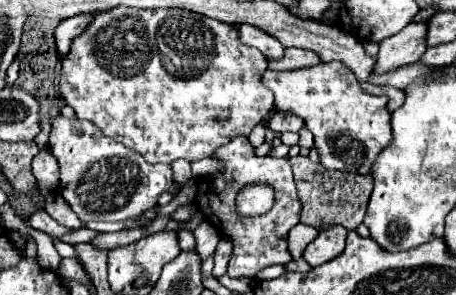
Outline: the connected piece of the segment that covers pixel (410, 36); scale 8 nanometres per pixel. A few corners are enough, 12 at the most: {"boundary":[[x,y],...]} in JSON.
{"boundary":[[424,23],[380,41],[372,75],[420,61]]}

